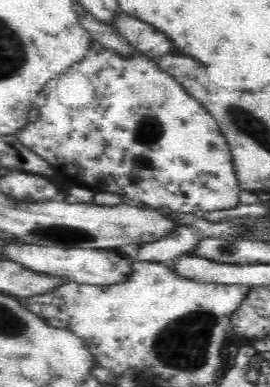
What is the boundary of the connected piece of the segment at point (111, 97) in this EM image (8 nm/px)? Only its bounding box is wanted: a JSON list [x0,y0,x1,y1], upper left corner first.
[16,48,239,215]

